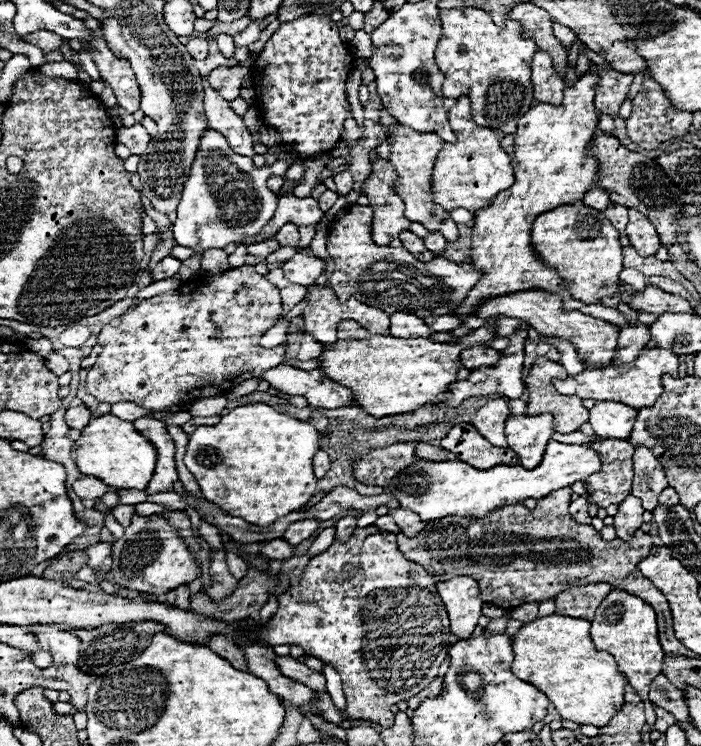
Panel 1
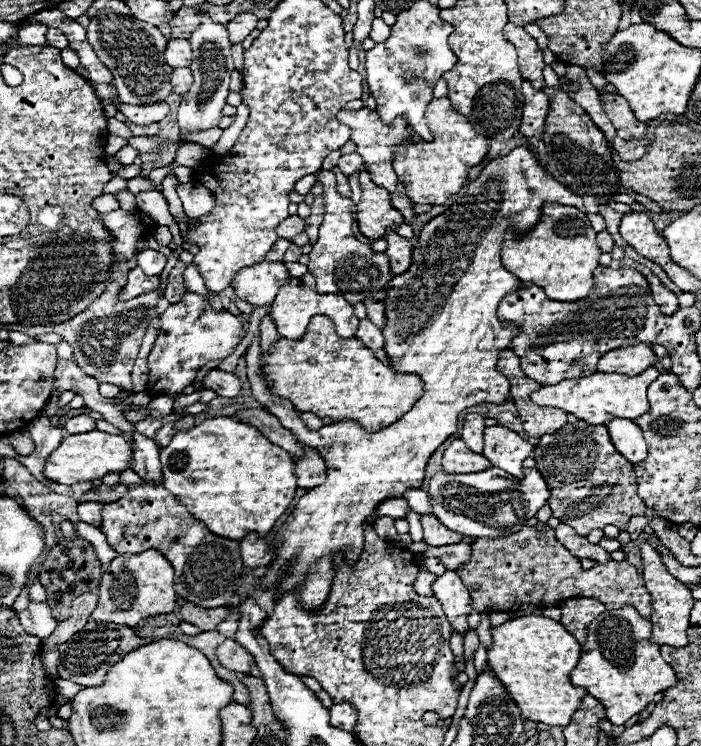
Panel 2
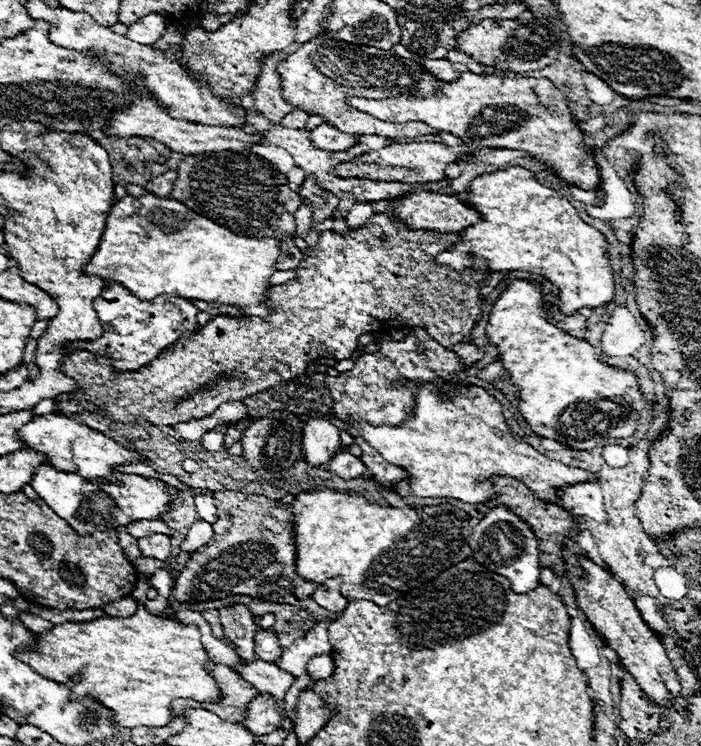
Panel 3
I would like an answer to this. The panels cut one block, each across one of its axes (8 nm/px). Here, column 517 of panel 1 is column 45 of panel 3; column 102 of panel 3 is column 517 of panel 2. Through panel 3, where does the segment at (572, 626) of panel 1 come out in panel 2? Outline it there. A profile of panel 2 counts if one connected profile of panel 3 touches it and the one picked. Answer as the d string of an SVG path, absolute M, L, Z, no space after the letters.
M526 614L496 626L492 632L492 646L488 648L488 668L506 686L512 700L522 710L524 720L542 722L548 726L566 726L578 710L584 688L570 684L570 672L578 664L580 644L560 624L544 616Z

